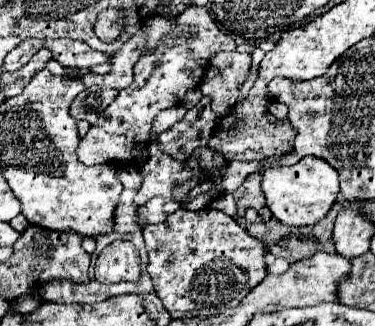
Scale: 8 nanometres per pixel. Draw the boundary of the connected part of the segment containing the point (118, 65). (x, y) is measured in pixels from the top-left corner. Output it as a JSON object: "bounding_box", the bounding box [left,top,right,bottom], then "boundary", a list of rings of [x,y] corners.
{"bounding_box":[81,30,145,90],"boundary":[[[139,30],[139,48],[135,46],[129,46],[125,44],[115,56],[113,56],[113,70],[105,76],[99,76],[99,74],[93,74],[93,72],[87,72],[81,80],[85,86],[105,86],[105,88],[115,88],[115,90],[121,90],[121,88],[127,88],[131,82],[133,82],[133,64],[137,62],[143,46],[145,46],[145,34]]]}

